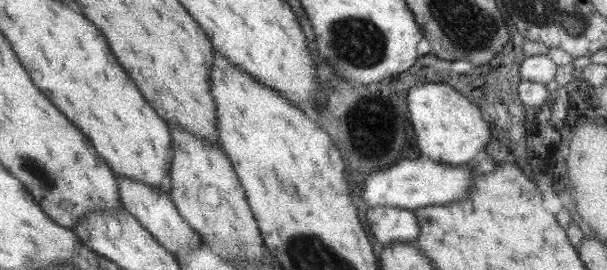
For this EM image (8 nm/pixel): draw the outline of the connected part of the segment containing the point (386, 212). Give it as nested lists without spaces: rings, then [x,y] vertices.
[[[374,206],[365,211],[368,231],[382,245],[412,243],[418,237],[418,222],[412,210],[392,206]]]

